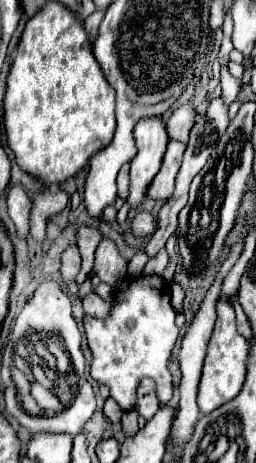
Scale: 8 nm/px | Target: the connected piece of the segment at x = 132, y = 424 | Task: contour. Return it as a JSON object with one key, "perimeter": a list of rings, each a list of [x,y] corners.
{"perimeter":[[[135,409],[123,413],[121,422],[125,438],[131,437],[138,431],[138,417],[139,414]]]}

